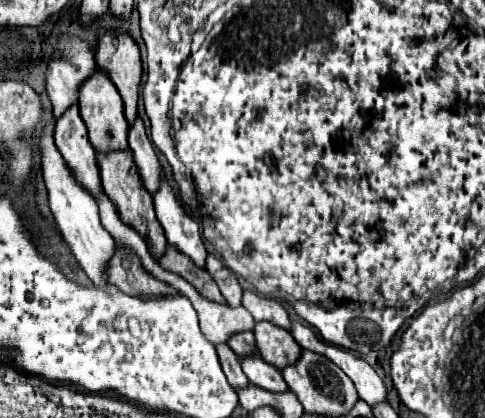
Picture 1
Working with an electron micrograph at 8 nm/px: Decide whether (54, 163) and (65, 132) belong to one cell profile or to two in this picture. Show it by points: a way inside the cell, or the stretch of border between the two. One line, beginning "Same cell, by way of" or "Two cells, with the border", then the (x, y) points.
Two cells, with the border (55, 122), (54, 140), (56, 146), (64, 157), (66, 164), (72, 169), (76, 180), (79, 180), (80, 184), (83, 184), (84, 188), (86, 188)

